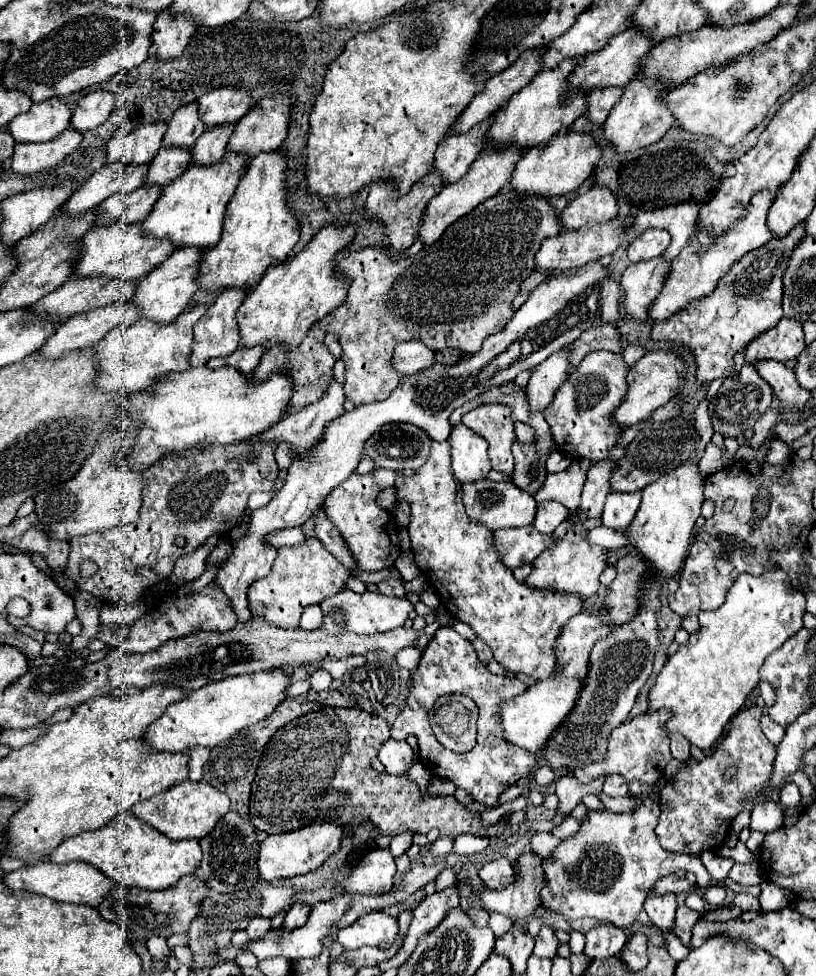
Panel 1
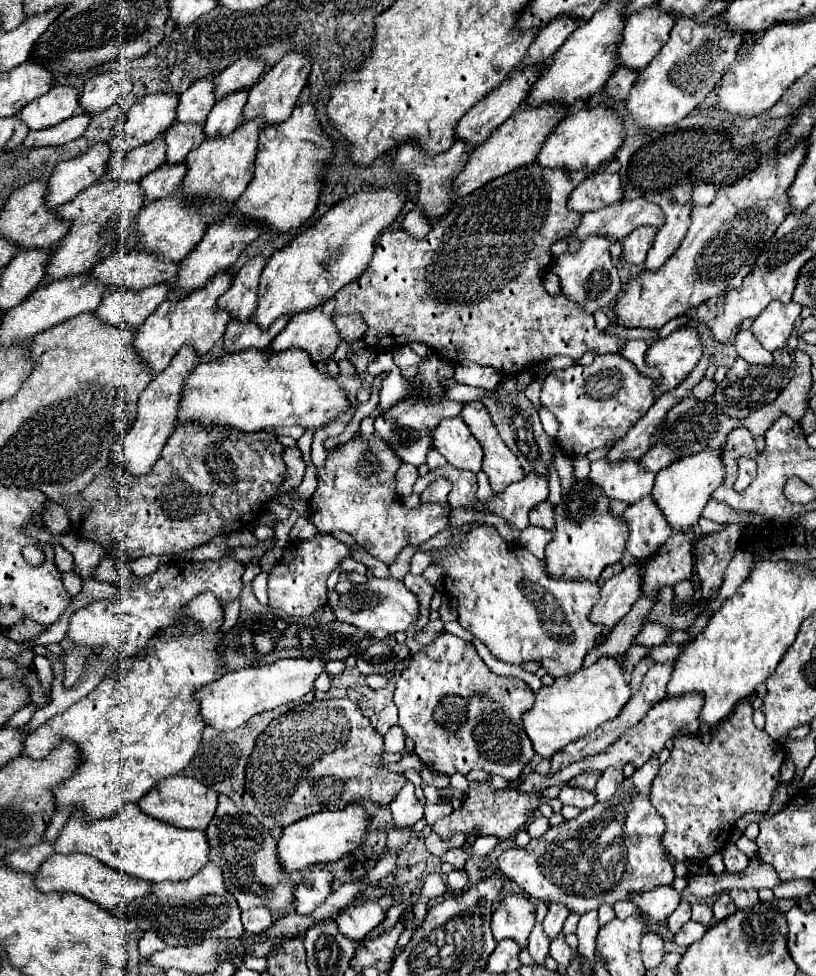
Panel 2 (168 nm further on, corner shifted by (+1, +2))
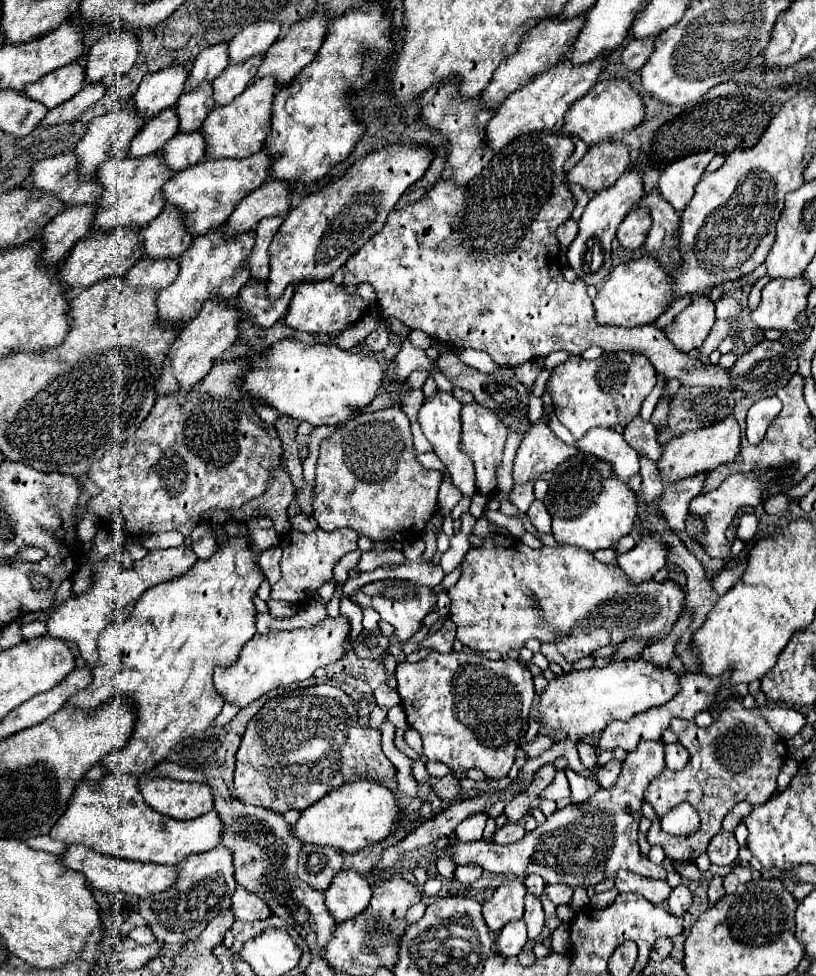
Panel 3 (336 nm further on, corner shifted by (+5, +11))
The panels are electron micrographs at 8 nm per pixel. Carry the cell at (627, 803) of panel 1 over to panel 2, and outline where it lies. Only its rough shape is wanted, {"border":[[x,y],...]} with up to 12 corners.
{"border":[[563,786],[559,800],[581,810],[597,802],[593,792]]}

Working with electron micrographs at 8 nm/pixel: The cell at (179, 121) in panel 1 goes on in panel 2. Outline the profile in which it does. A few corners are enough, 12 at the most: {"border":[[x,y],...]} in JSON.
{"border":[[215,74],[181,96],[177,122],[203,124],[215,98]]}

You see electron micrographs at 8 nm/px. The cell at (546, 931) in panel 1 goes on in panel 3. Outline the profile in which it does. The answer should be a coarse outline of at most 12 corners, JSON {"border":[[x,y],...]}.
{"border":[[563,883],[545,889],[553,905],[567,905],[571,891]]}

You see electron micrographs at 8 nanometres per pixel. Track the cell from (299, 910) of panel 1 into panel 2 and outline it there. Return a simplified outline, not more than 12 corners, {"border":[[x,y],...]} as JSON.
{"border":[[303,870],[295,912],[311,914],[331,894],[333,874]]}

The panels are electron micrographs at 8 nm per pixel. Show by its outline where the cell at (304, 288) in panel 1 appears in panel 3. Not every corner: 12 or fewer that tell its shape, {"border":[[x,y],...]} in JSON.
{"border":[[387,145],[303,199],[269,247],[269,301],[329,279],[423,177]]}

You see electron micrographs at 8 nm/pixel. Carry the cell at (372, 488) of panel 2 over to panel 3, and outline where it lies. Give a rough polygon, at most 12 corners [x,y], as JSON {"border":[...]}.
{"border":[[401,407],[323,439],[313,517],[371,541],[423,535],[441,473]]}

